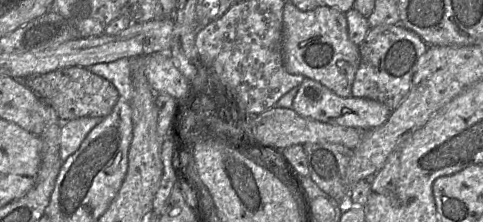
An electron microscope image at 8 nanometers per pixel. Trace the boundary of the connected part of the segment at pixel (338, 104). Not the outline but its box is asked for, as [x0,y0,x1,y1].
[293,78,392,131]

